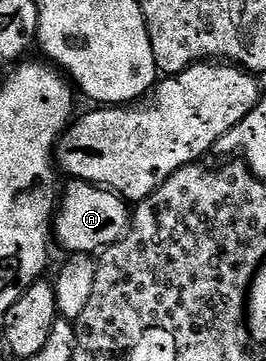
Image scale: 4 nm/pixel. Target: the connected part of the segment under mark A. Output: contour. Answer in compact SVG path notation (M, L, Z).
M71 179L68 187L62 188L57 199L57 206L53 216L53 239L57 244L64 247L64 252L77 255L91 255L102 252L104 247L112 247L129 230L131 222L131 211L127 200L116 195L114 191L109 191L105 187L100 187L94 183L86 183L83 179Z

